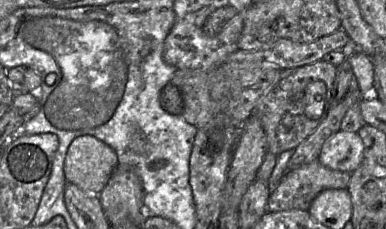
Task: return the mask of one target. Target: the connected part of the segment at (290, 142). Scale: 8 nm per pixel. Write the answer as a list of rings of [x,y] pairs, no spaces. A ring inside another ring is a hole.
[[[325,60],[281,71],[276,83],[259,100],[252,112],[252,115],[260,120],[265,131],[267,152],[278,156],[284,151],[293,151],[316,130],[329,108],[336,71],[336,66]],[[317,80],[326,85],[326,105],[321,118],[310,118],[305,113],[305,88],[310,82]]]

